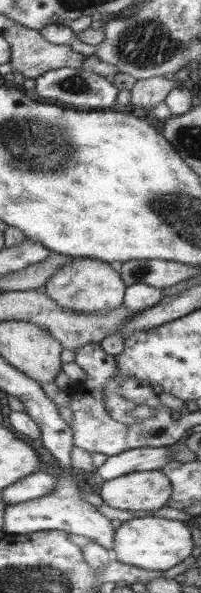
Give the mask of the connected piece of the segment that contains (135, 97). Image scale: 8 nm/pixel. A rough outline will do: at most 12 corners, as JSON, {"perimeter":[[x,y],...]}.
{"perimeter":[[164,76],[138,79],[129,103],[153,107],[179,82]]}

